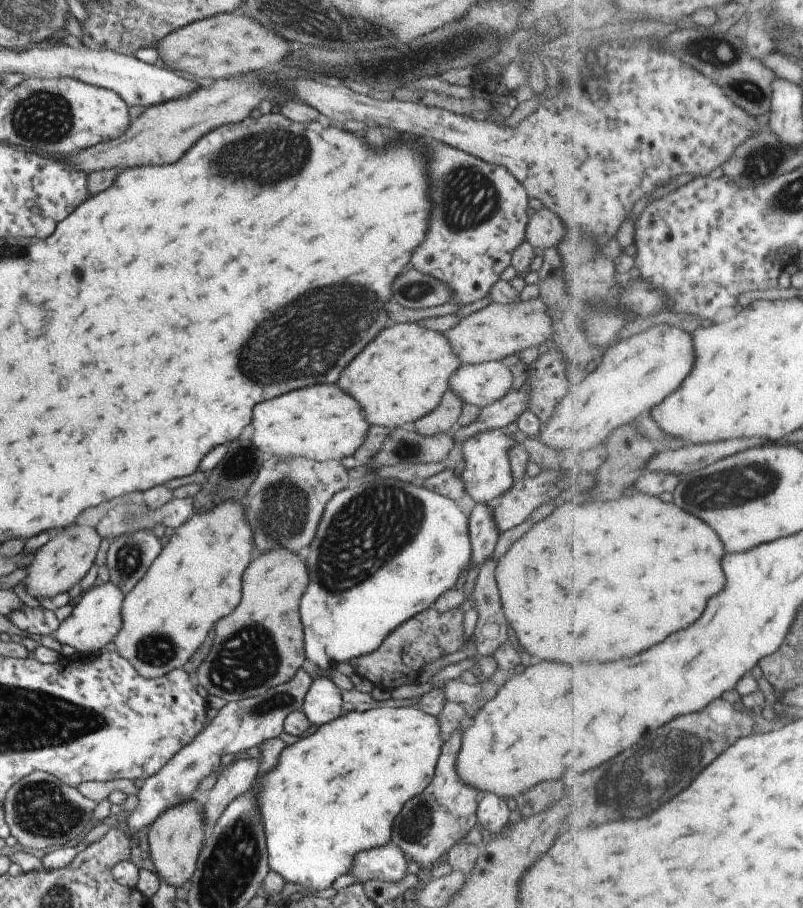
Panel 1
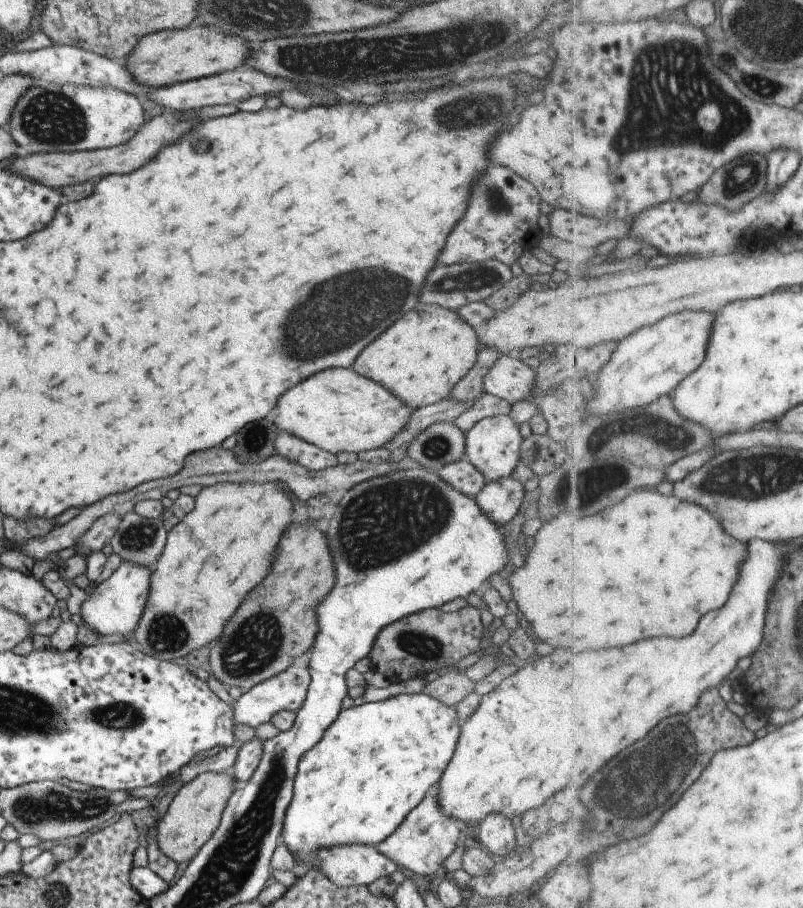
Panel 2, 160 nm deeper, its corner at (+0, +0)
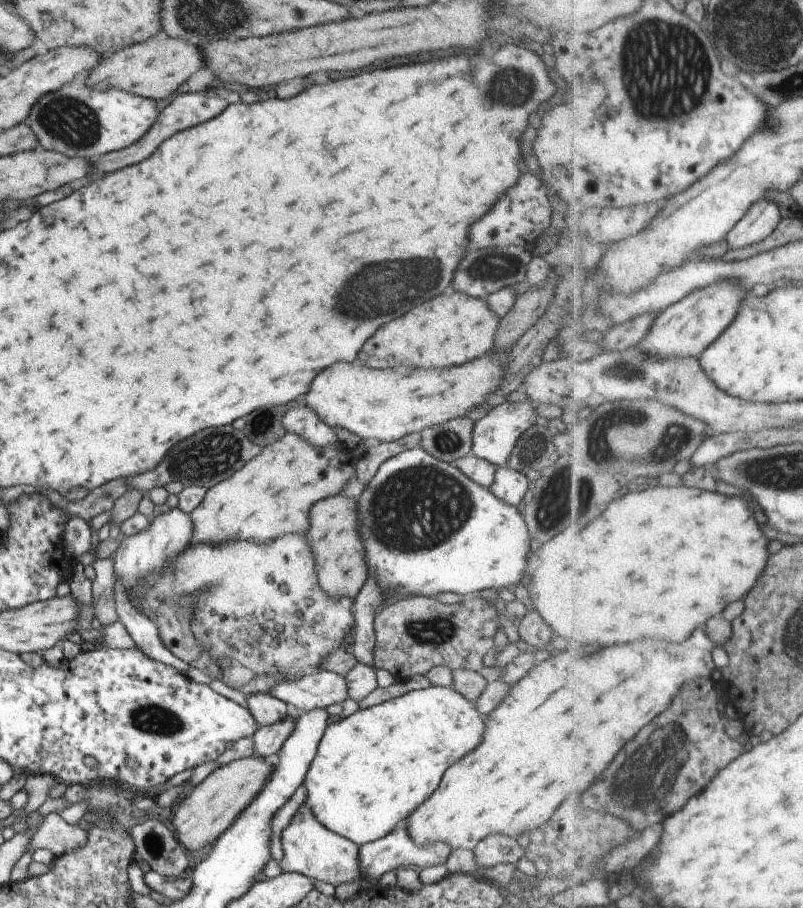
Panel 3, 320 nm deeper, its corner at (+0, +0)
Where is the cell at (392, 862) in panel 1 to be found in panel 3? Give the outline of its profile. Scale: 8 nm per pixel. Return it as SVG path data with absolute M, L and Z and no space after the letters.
M305 803L299 805L287 826L281 831L280 843L283 856L278 860L278 864L283 872L299 873L334 887L341 882L357 881L361 888L369 888L364 884L356 866L358 846L341 834L325 828L315 818L311 807Z

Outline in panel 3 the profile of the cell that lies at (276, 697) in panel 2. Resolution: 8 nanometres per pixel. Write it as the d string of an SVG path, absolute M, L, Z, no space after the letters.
M323 670L302 676L296 681L276 682L267 693L303 712L341 705L348 698L345 677Z

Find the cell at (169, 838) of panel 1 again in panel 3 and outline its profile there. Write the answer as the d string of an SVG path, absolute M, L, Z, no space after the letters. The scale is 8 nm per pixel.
M251 755L243 757L229 764L221 765L214 772L211 772L203 781L196 784L191 792L187 792L186 796L177 806L173 819L171 819L169 827L174 828L173 835L180 842L183 848L189 850L201 850L205 844L209 844L223 834L232 824L233 821L247 808L247 805L261 792L266 781L270 777L273 770L273 760L261 758L259 755Z

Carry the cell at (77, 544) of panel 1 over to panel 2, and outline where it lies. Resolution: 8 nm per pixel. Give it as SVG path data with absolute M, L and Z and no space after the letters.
M108 512L100 516L87 529L84 535L73 544L78 545L75 553L84 555L86 558L91 551L101 550L105 544L110 542L112 534L115 532L122 516L117 513Z

